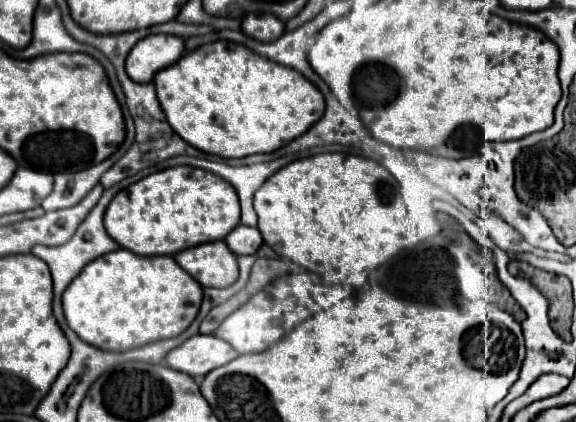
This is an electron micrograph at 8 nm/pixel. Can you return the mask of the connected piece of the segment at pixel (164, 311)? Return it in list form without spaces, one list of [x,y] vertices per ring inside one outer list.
[[[117,249],[87,263],[63,293],[69,327],[87,343],[107,351],[127,351],[183,333],[197,317],[203,289],[173,257],[143,257]]]

